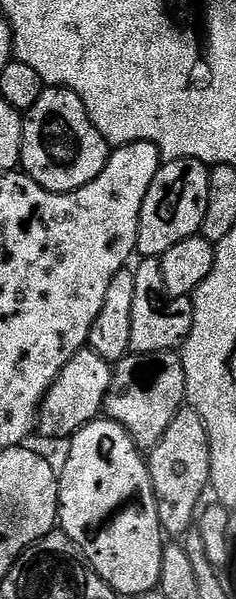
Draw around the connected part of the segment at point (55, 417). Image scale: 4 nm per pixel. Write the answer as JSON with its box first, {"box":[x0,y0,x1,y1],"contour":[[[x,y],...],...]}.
{"box":[40,346,112,438],"contour":[[[89,346],[76,353],[64,366],[61,376],[46,392],[46,399],[40,405],[40,428],[50,436],[69,438],[79,432],[85,424],[99,419],[106,403],[112,375],[111,361],[100,358]]]}

